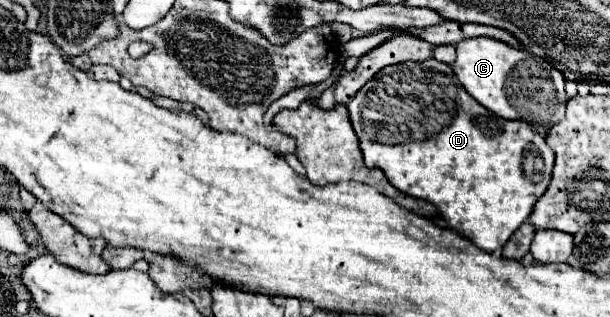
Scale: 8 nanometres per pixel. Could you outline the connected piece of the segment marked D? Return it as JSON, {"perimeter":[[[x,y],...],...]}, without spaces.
{"perimeter":[[[428,59],[428,61],[422,61],[422,63],[398,63],[398,65],[390,65],[390,67],[382,69],[378,75],[372,77],[370,83],[366,83],[356,93],[356,97],[348,103],[348,111],[350,111],[350,119],[352,119],[352,125],[354,125],[354,131],[358,133],[358,139],[360,139],[360,149],[364,153],[364,163],[368,167],[382,169],[384,175],[388,177],[388,181],[396,189],[400,189],[402,193],[432,203],[440,211],[442,219],[452,229],[456,229],[464,237],[470,237],[474,241],[474,245],[478,245],[480,249],[484,249],[488,253],[492,253],[496,249],[502,249],[502,245],[510,239],[510,235],[518,229],[518,225],[522,225],[530,217],[536,201],[546,193],[548,183],[552,179],[554,151],[546,145],[544,137],[540,133],[536,133],[532,129],[532,125],[526,123],[526,121],[508,121],[508,119],[502,119],[502,117],[490,113],[474,97],[468,95],[468,91],[462,87],[462,83],[458,81],[456,73],[452,71],[452,67],[446,65],[446,63],[440,63],[436,59]]]}

